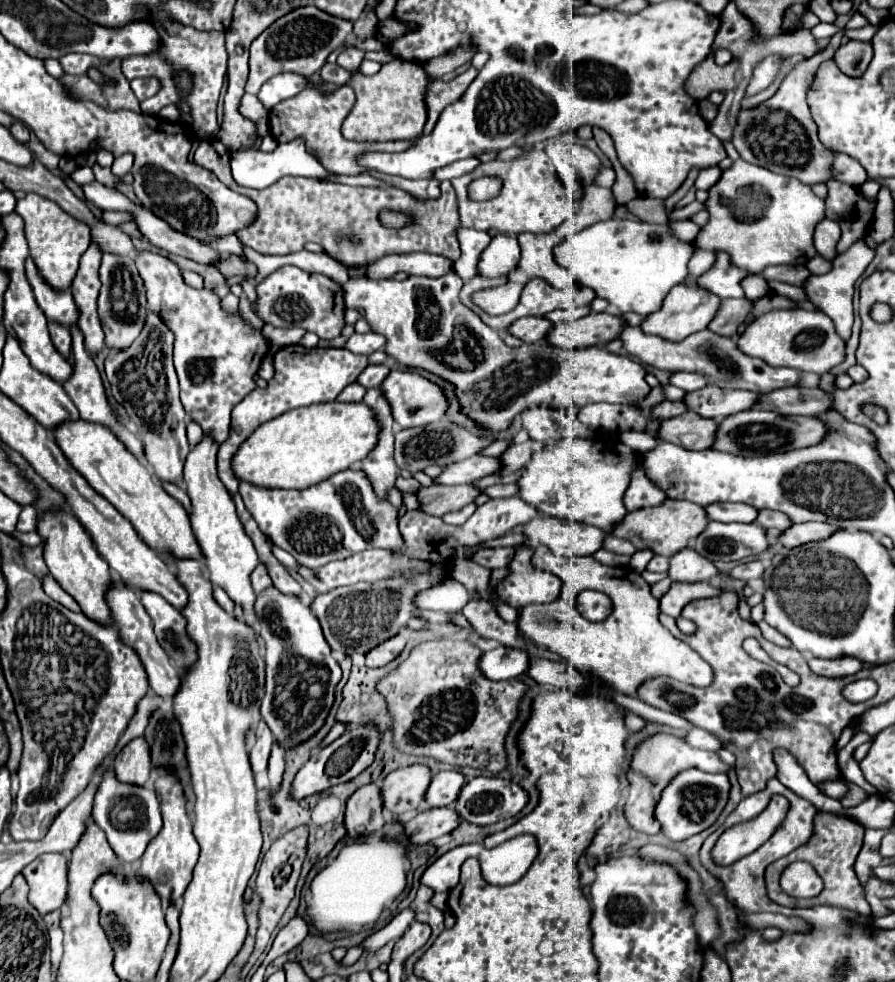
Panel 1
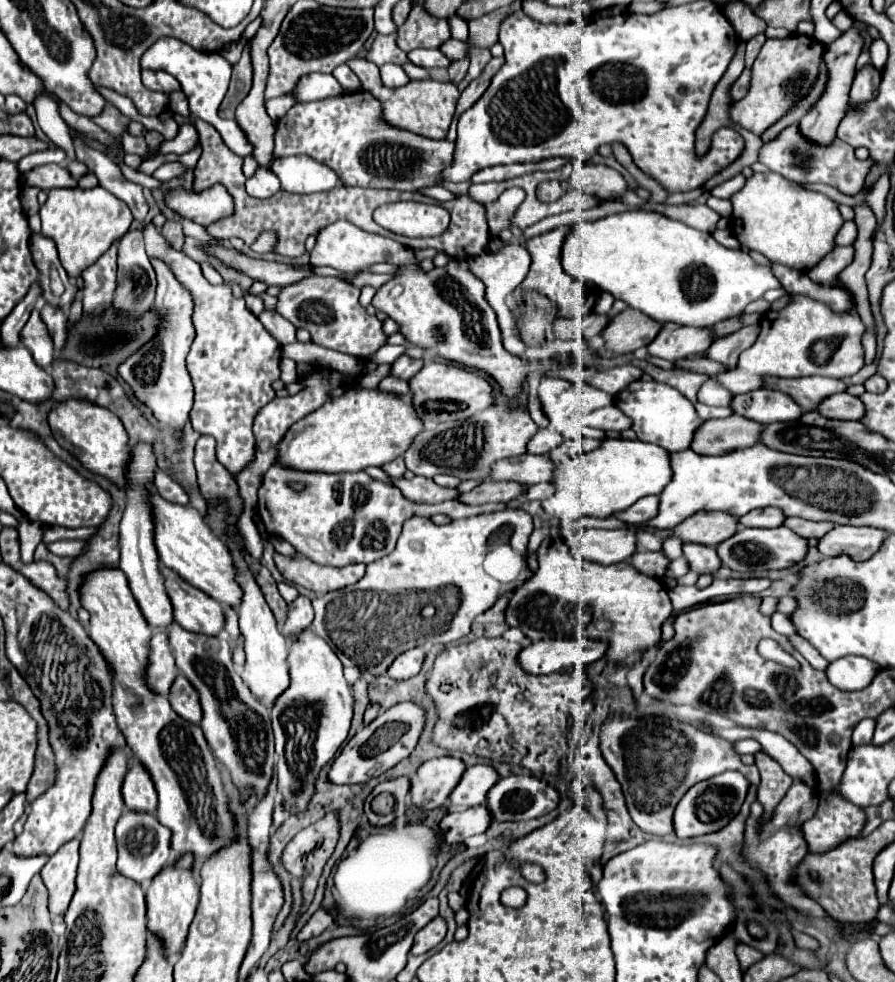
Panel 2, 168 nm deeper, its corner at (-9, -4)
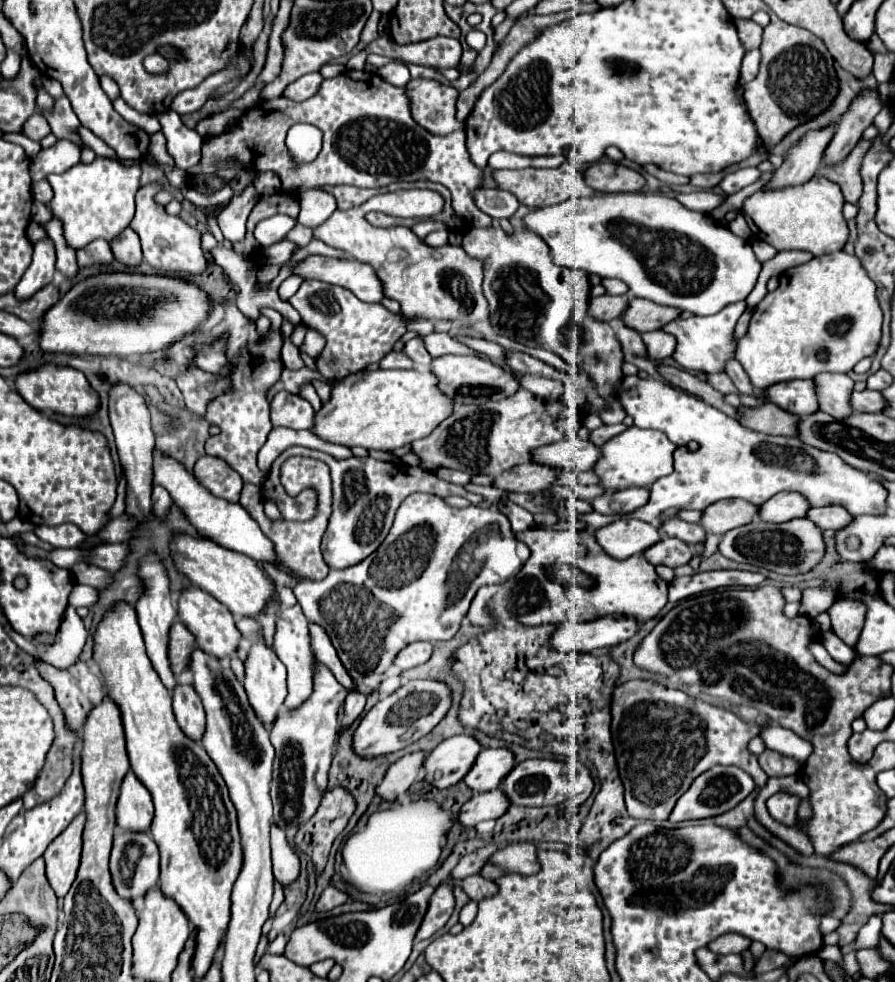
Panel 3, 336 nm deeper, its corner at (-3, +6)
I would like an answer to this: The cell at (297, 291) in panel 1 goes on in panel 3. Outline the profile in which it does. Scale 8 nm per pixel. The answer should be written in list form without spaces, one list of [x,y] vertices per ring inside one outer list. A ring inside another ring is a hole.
[[[305,279],[289,303],[299,311],[303,325],[317,329],[327,339],[327,345],[315,363],[317,371],[333,381],[359,373],[371,363],[379,363],[379,359],[383,359],[383,355],[387,355],[393,345],[407,333],[407,325],[411,321],[419,321],[419,317],[409,319],[401,313],[391,313],[381,303],[363,303],[351,291],[315,279]]]

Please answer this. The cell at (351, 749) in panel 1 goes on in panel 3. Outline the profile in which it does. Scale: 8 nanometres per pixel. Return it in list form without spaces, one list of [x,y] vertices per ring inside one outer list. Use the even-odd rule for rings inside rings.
[[[433,679],[407,681],[393,695],[381,699],[361,719],[353,737],[353,749],[361,757],[379,757],[399,751],[431,733],[439,725],[439,721],[447,715],[449,709],[451,709],[451,689],[445,683]]]

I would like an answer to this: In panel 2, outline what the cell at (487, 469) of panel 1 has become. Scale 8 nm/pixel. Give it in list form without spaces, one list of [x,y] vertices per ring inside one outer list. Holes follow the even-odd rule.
[[[521,455],[497,461],[489,481],[515,481],[521,485],[533,485],[553,479],[553,463],[545,455]]]

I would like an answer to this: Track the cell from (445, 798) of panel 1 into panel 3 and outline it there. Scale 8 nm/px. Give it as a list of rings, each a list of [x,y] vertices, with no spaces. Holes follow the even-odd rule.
[[[499,747],[499,749],[483,749],[471,767],[471,771],[465,775],[465,783],[475,791],[491,791],[501,785],[505,775],[515,767],[515,755],[513,751]]]

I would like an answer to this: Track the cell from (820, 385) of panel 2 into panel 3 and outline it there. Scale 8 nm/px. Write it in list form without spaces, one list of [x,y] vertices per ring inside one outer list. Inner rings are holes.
[[[841,373],[817,375],[815,385],[817,385],[819,409],[823,413],[833,415],[835,419],[847,419],[847,415],[853,415],[853,407],[851,407],[853,379],[849,375],[841,375]]]

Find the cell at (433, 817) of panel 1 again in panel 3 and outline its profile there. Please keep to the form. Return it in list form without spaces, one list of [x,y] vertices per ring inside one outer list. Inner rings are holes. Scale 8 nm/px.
[[[501,789],[495,791],[487,791],[487,793],[477,793],[471,797],[471,801],[467,801],[461,807],[459,813],[459,821],[465,827],[475,827],[477,823],[485,821],[485,819],[499,819],[501,815],[507,813],[511,803],[507,803],[507,797],[503,795]]]

